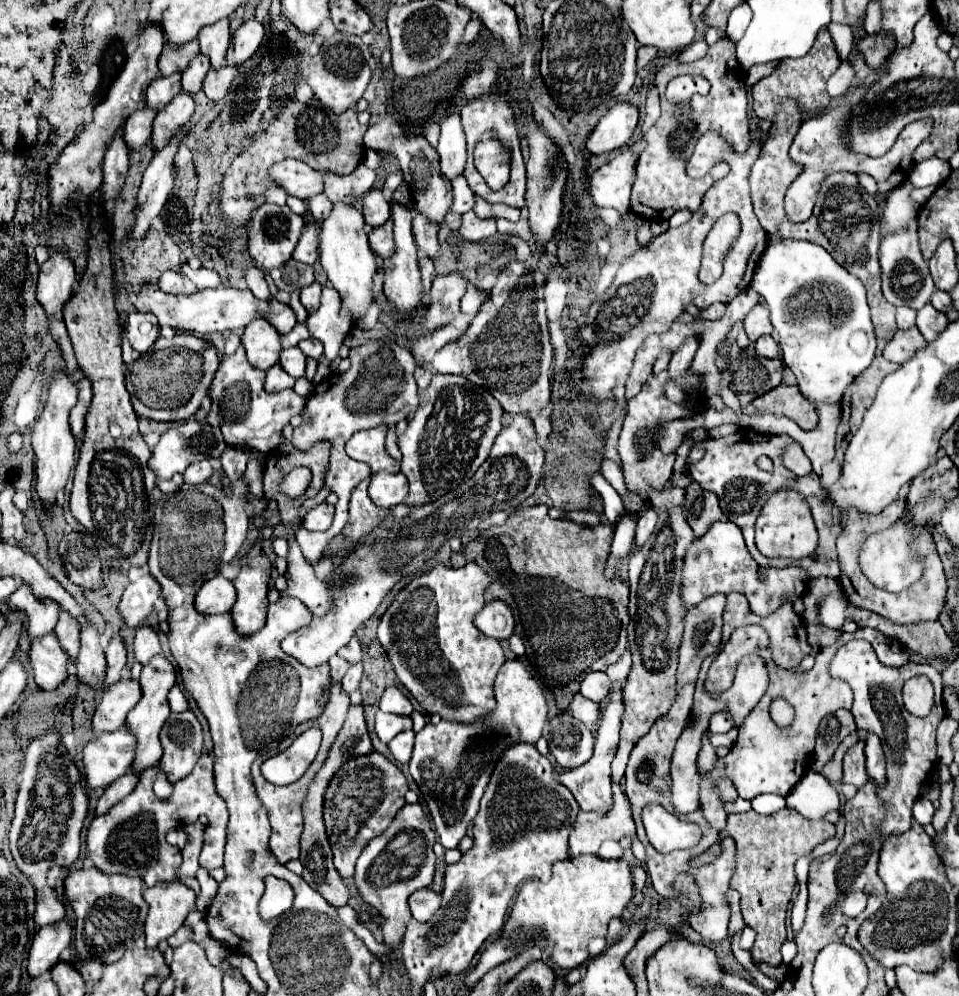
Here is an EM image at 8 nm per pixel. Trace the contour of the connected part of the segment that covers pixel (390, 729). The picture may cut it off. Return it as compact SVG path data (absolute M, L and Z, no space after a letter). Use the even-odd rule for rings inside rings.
M377 712L375 716L375 732L381 742L389 742L393 736L397 736L403 730L411 730L411 718L409 716L399 716L399 714L385 714Z

